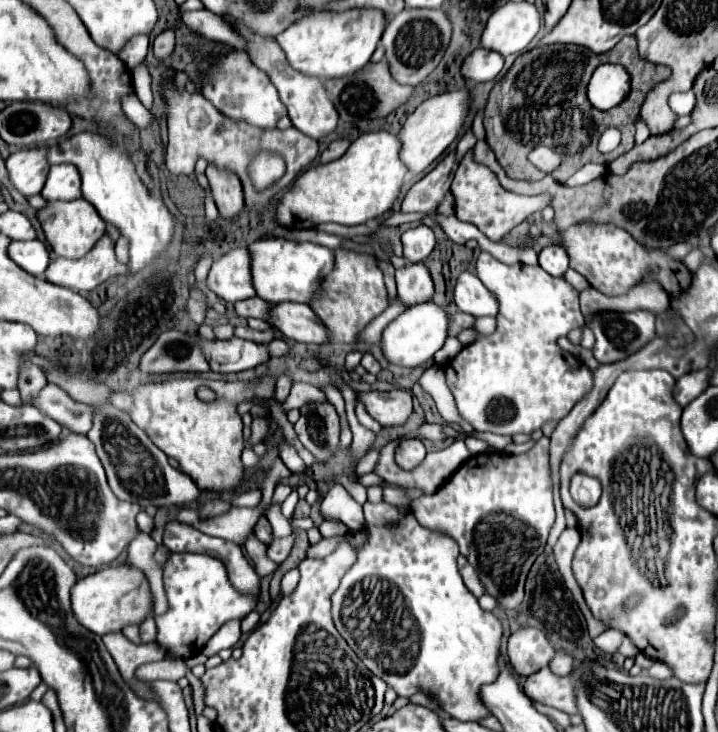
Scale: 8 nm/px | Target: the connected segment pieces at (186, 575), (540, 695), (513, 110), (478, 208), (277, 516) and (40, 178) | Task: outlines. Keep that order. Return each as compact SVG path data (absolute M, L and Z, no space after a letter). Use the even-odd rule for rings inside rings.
M180 553L178 557L170 555L170 561L163 569L163 584L166 597L168 597L168 611L162 615L156 615L156 627L158 627L156 643L160 647L164 647L166 655L180 657L180 659L188 659L188 657L200 653L202 647L208 643L208 639L226 621L244 619L256 607L256 601L258 601L256 595L240 593L236 587L232 587L224 563L220 563L218 559L214 559L210 555L198 555L198 553Z
M544 667L530 675L524 683L524 693L542 705L560 709L568 715L578 713L576 709L576 697L572 689L572 681L568 677L558 677L550 671L550 667Z
M624 37L612 51L602 55L596 55L580 45L538 45L522 53L514 61L506 77L494 85L484 111L486 141L490 149L496 153L496 159L504 167L506 175L510 179L524 179L524 181L538 181L544 177L544 173L526 159L528 153L540 143L552 147L562 155L562 165L554 171L554 179L564 183L572 173L576 173L586 163L610 165L616 157L624 155L634 147L634 131L636 131L636 119L640 117L640 107L648 91L658 83L666 81L668 77L670 77L668 67L654 65L638 55L636 37ZM602 63L620 63L632 79L632 89L628 97L620 105L608 111L594 109L586 97L590 75L594 67ZM540 121L544 125L542 139L540 139ZM606 127L616 127L622 133L622 143L616 151L604 155L596 149L596 145Z
M472 151L466 153L466 157L462 159L462 163L454 175L452 193L456 197L456 217L460 221L468 221L468 223L476 225L492 241L500 241L510 229L520 225L528 215L542 211L552 201L552 195L522 197L522 195L502 189L496 175L492 171L488 171L488 167L472 161Z
M274 505L270 511L268 511L268 521L270 521L270 525L272 525L272 535L274 535L274 539L280 539L280 537L288 537L290 533L292 533L292 527L290 527L290 523L282 517L282 513L280 513L280 505Z
M22 149L6 159L6 171L10 183L24 195L38 195L48 175L46 149Z

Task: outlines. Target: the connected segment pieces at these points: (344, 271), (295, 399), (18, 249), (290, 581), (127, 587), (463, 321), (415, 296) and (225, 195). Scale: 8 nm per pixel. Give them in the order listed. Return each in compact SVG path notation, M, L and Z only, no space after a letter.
M336 249L336 271L328 275L322 285L320 297L310 305L322 323L330 329L334 343L356 345L366 325L388 307L388 291L382 271L376 267L374 257L358 255L348 249Z
M294 383L292 389L290 389L290 395L282 403L282 407L284 407L284 411L290 411L290 409L302 407L308 401L324 401L324 399L326 397L318 387L308 385L308 383Z
M34 239L34 241L12 241L8 247L8 255L18 267L22 267L24 271L28 271L30 275L36 275L36 277L44 275L48 261L50 261L46 245L38 239Z
M290 569L290 571L282 577L280 593L282 593L282 595L290 595L290 593L296 589L298 581L300 581L300 573L298 573L298 569Z
M116 565L78 579L72 587L70 603L72 613L76 615L76 621L82 623L82 627L96 635L106 635L112 631L122 631L124 625L142 623L152 607L152 593L146 575L140 569Z
M456 313L456 315L452 315L450 335L456 337L456 335L458 335L460 331L464 331L464 329L472 329L474 323L476 323L476 317L472 317L472 315L468 315L468 313Z
M406 263L404 267L396 269L396 285L398 285L398 297L406 305L430 301L434 293L434 283L424 263Z
M216 167L206 169L206 177L212 187L216 207L224 219L234 219L244 209L242 185L230 171L218 171Z

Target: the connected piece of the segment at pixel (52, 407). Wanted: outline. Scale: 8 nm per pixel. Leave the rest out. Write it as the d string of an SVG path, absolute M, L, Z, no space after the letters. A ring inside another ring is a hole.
M48 383L30 399L30 403L74 433L86 435L92 427L92 407L74 401L64 389L56 387L54 383Z

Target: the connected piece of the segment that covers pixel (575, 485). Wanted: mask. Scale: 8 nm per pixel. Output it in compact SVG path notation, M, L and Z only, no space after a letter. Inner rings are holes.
M576 473L570 481L570 493L576 503L582 507L592 507L598 503L602 495L602 485L596 477L588 477L584 473Z

